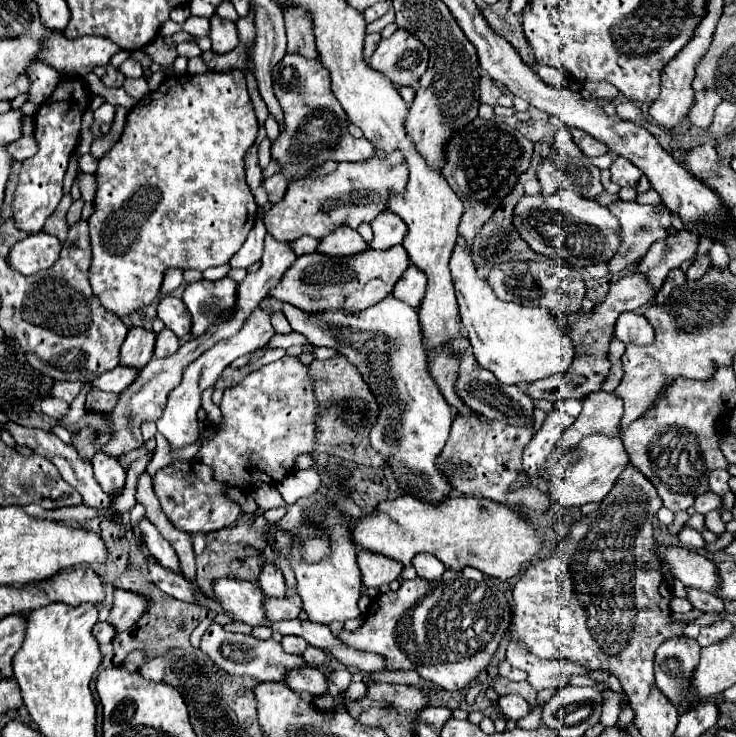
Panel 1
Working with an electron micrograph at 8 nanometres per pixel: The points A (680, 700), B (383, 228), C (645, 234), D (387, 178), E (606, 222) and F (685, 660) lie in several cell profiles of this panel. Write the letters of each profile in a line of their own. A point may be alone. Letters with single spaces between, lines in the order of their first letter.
A F
B
C
D
E

